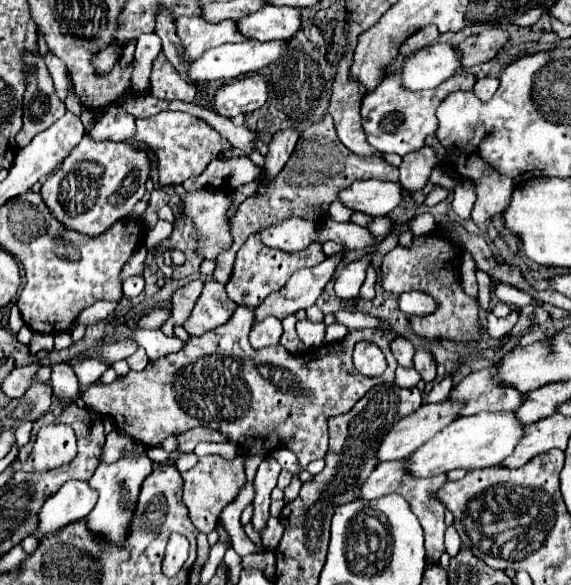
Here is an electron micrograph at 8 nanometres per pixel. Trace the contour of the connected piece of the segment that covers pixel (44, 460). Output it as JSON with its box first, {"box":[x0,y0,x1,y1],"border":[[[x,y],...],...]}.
{"box":[27,424,77,471],"border":[[[50,424],[40,429],[27,461],[27,471],[51,471],[69,463],[77,453],[77,439],[69,425]]]}

